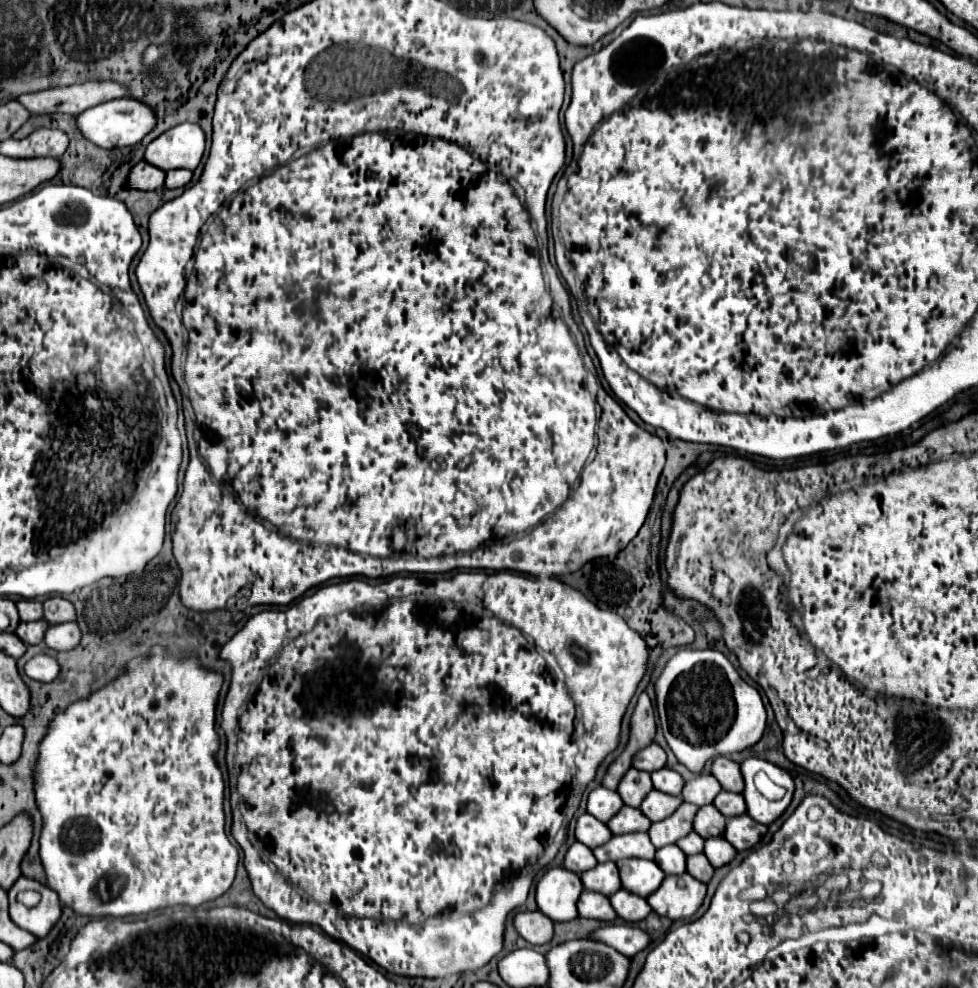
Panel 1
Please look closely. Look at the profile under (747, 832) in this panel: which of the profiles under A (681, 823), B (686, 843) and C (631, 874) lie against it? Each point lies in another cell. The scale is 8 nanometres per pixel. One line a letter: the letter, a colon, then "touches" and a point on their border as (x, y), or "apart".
A: apart
B: apart
C: apart

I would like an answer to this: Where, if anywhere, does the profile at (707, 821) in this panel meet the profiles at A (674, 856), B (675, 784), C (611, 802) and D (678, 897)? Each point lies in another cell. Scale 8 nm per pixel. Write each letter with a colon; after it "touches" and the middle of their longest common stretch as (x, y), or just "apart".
A: apart
B: apart
C: apart
D: apart

